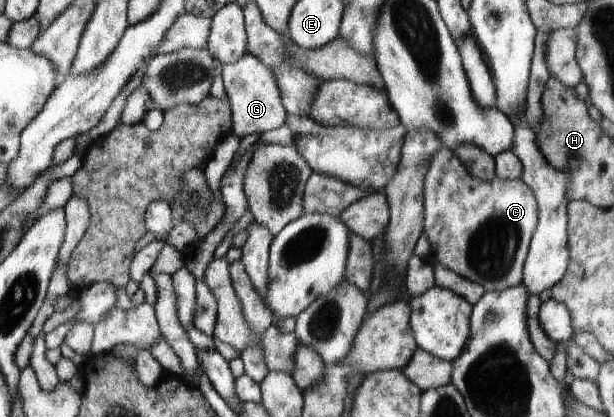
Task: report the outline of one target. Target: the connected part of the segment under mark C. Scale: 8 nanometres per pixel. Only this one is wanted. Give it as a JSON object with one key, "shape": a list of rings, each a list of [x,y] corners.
{"shape":[[[447,147],[440,148],[430,160],[428,171],[423,179],[423,208],[424,219],[422,225],[424,226],[424,233],[427,235],[429,246],[431,247],[430,255],[425,259],[431,266],[440,266],[454,272],[461,278],[481,285],[485,292],[495,292],[517,286],[521,283],[524,275],[524,262],[526,261],[528,250],[534,235],[535,229],[538,225],[538,208],[533,193],[529,187],[525,186],[522,180],[503,180],[495,177],[492,181],[483,182],[475,179],[469,174],[469,171],[464,167],[464,164],[457,158],[453,150]]]}

